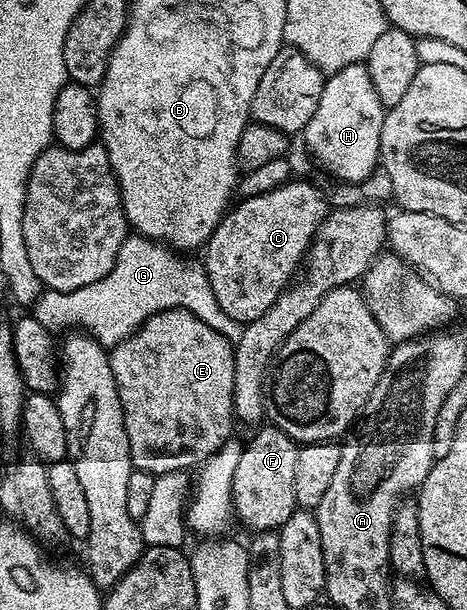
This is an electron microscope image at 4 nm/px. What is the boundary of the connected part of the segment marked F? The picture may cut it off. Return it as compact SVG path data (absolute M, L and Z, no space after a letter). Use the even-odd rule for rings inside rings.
M270 425L260 426L255 433L251 440L246 440L241 457L237 461L237 470L233 473L233 515L238 522L240 519L248 527L248 532L278 532L297 509L293 480L300 444L281 429Z

